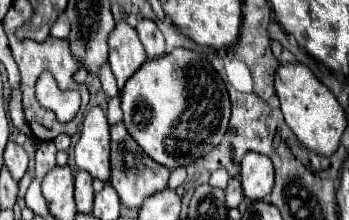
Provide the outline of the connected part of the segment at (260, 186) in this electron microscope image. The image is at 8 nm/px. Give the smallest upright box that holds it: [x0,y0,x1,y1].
[241,151,275,199]

